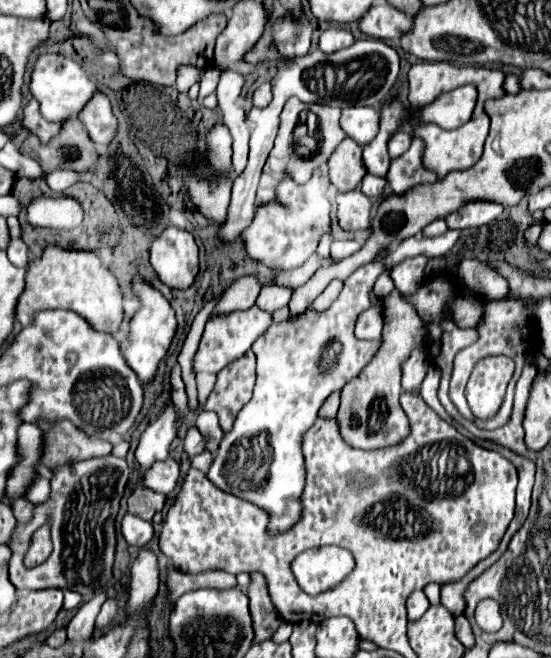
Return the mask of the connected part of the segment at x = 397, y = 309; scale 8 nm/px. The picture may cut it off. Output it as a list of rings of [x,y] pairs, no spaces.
[[[385,270],[374,284],[375,295],[384,300],[384,332],[382,332],[382,354],[374,356],[374,360],[342,388],[340,396],[340,408],[336,414],[336,422],[340,428],[340,436],[354,448],[362,450],[374,450],[384,448],[390,444],[396,444],[398,440],[408,436],[408,418],[402,412],[398,404],[400,396],[400,364],[410,356],[410,352],[426,342],[426,330],[422,330],[422,320],[418,320],[418,314],[410,304],[402,304],[398,300],[398,294],[392,290],[395,288],[390,278],[390,270]]]

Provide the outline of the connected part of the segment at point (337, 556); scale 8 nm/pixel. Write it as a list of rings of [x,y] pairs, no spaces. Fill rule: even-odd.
[[[322,546],[296,556],[291,570],[304,592],[324,592],[342,582],[354,568],[350,552],[337,546]]]

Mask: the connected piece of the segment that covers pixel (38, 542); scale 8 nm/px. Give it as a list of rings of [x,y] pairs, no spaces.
[[[48,524],[34,532],[32,546],[24,556],[24,566],[36,566],[44,562],[50,556],[50,552],[52,552],[52,542],[50,542],[50,524]]]

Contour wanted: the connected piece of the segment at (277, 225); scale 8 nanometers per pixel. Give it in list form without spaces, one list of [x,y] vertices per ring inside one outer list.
[[[314,170],[312,180],[306,184],[296,184],[286,176],[276,186],[276,198],[268,204],[256,208],[254,222],[242,232],[244,252],[258,264],[274,270],[294,270],[302,266],[314,252],[322,234],[332,232],[330,200],[328,200],[328,178],[322,178],[320,170]]]

